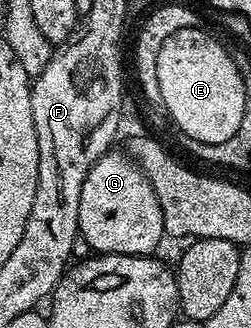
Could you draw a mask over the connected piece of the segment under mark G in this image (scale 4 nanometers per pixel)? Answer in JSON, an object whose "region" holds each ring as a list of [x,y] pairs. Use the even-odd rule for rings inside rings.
{"region":[[[109,152],[90,168],[78,200],[79,237],[96,254],[148,256],[166,235],[162,208],[148,177],[127,153]]]}

